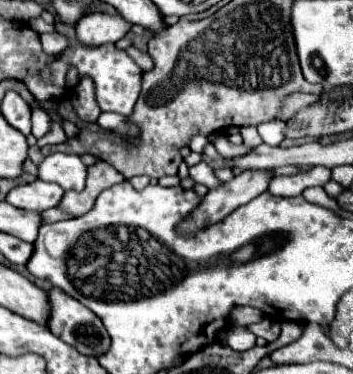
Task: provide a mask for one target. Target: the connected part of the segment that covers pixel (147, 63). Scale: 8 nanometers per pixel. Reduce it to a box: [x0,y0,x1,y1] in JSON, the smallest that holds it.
[125,47,153,71]

